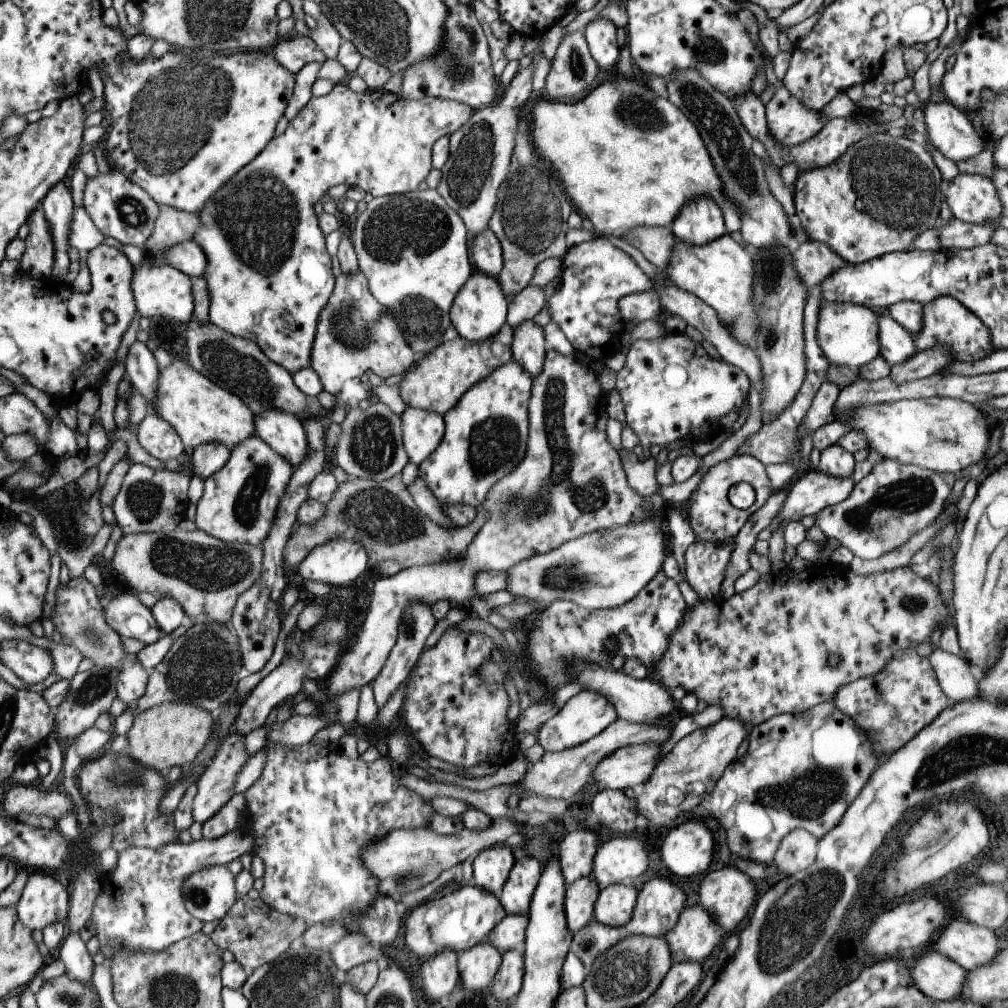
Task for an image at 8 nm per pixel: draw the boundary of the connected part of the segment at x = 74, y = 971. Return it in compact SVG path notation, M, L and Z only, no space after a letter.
M70 932L60 945L60 956L66 974L80 984L88 984L92 980L93 961L86 949L86 943L78 932Z

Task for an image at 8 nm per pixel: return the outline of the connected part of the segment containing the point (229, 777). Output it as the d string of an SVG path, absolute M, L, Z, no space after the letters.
M226 740L196 783L197 793L192 803L193 820L205 823L234 796L234 782L242 766L250 760L242 740Z

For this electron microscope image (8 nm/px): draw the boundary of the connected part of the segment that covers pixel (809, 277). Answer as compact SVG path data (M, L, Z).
M809 241L795 244L792 248L794 270L798 272L800 282L811 290L822 284L830 274L847 265L838 253L820 241Z

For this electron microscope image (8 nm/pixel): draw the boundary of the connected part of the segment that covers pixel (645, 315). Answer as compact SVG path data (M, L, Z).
M654 291L632 293L618 300L620 316L625 321L642 322L652 320L661 314L663 305Z

